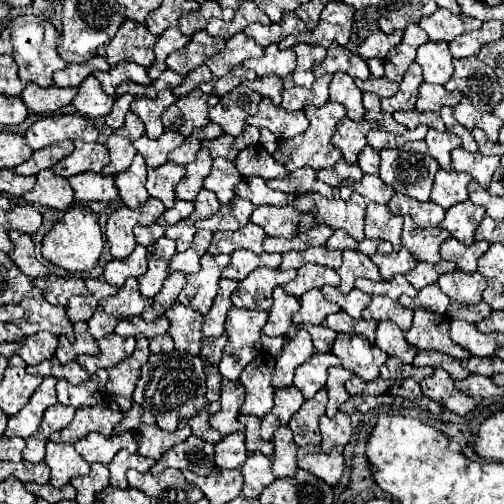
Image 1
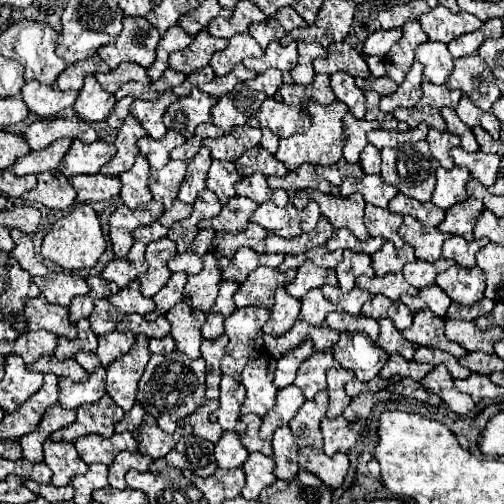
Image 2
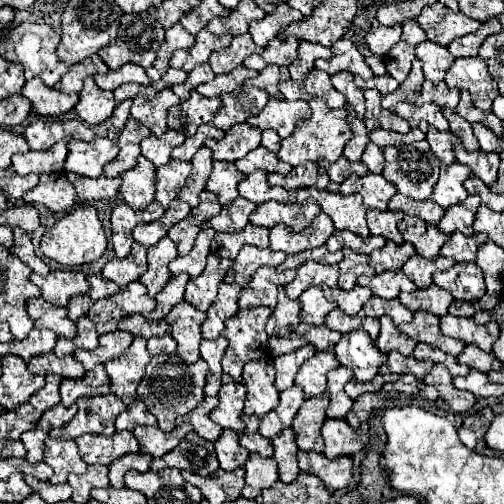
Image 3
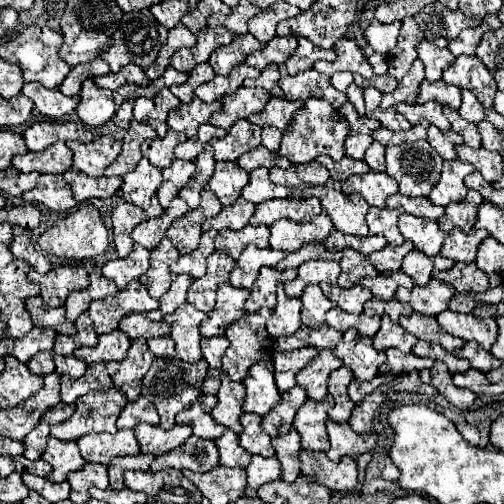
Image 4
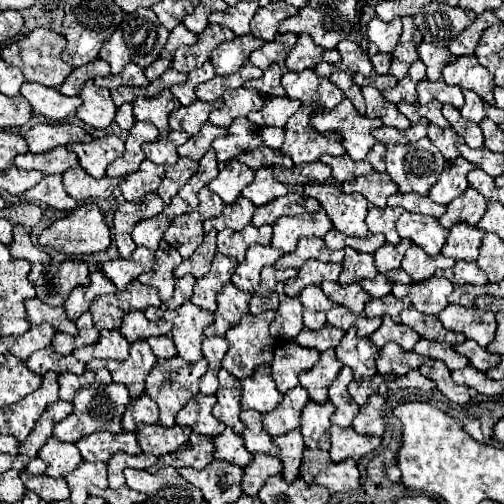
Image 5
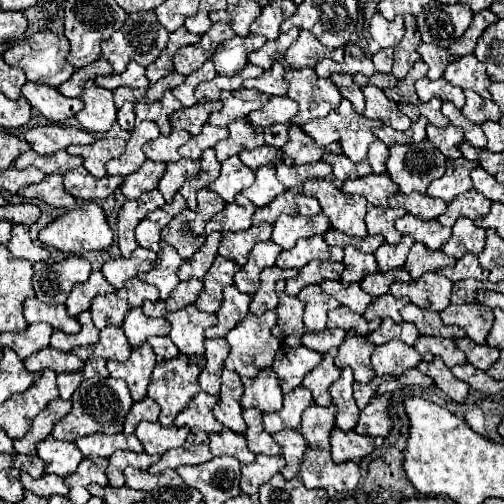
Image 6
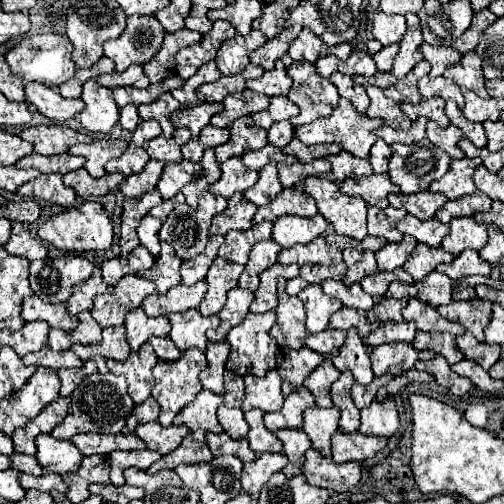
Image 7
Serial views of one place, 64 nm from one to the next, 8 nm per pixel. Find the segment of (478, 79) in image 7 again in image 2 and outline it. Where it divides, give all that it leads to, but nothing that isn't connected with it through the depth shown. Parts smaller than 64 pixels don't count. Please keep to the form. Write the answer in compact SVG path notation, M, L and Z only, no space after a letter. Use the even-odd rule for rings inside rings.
M478 54L466 58L454 58L454 70L446 80L450 90L462 90L468 94L474 106L488 112L494 100L500 98L500 90L492 80L492 72Z

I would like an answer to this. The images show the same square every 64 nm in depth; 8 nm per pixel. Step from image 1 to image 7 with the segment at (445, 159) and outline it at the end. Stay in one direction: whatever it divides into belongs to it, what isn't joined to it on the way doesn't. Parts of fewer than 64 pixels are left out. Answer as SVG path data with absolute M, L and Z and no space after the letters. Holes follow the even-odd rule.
M428 122L426 136L434 146L444 150L450 158L464 158L464 152L458 148L458 140L462 138L460 128L456 128L456 126L442 128L436 122Z

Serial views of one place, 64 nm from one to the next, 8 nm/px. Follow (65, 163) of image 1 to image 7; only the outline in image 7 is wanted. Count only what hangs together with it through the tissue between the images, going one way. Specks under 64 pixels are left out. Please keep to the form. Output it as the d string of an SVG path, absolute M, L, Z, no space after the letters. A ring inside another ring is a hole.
M94 140L90 144L76 144L70 148L70 154L84 156L86 164L84 168L94 176L100 178L106 174L104 164L112 158L118 158L126 152L128 144L124 140Z

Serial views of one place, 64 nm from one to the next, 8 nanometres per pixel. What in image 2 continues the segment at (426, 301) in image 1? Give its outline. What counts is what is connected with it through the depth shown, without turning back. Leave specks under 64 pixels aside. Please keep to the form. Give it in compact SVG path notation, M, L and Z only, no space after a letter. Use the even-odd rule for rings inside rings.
M428 286L424 290L420 290L416 296L408 296L404 294L400 298L412 312L418 312L418 310L432 310L436 316L446 316L446 310L452 302L452 298L438 286Z

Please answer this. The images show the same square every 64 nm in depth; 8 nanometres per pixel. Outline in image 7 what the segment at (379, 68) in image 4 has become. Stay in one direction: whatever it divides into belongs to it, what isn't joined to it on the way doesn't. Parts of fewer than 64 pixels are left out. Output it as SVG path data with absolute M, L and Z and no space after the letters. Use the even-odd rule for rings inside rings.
M390 44L390 46L384 46L378 54L374 54L374 62L376 62L376 68L380 72L388 72L392 70L392 62L394 62L394 56L396 52L400 50L400 44Z

